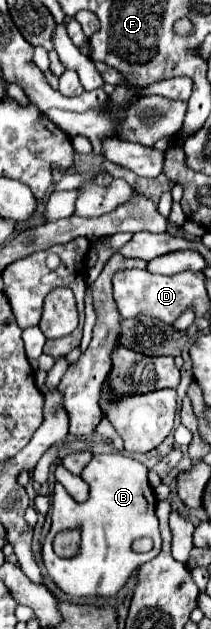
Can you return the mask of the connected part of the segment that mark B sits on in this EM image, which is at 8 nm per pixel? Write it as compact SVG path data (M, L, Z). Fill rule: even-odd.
M94 455L84 467L90 485L90 499L78 505L56 481L52 493L52 525L42 543L42 561L48 577L70 597L114 597L128 577L146 561L160 553L160 529L156 519L156 495L148 483L148 469L126 455ZM78 529L82 533L82 551L74 559L60 559L52 551L52 541L60 531ZM138 537L152 537L154 549L138 555L130 549Z

